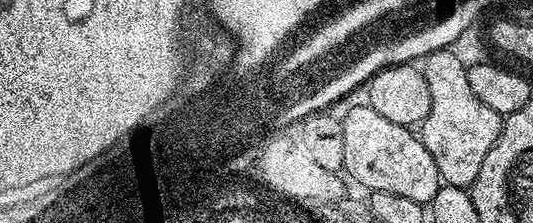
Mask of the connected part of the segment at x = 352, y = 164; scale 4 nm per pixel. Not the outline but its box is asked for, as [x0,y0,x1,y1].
[342,107,440,205]

